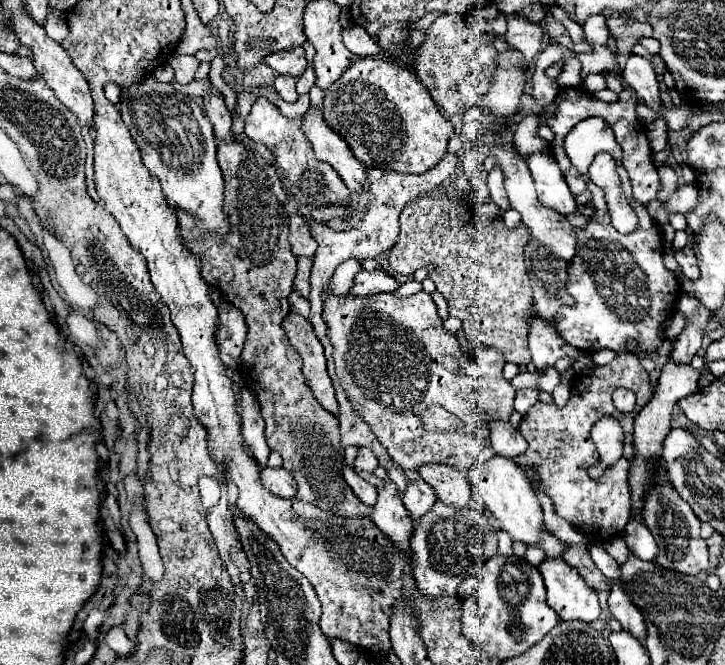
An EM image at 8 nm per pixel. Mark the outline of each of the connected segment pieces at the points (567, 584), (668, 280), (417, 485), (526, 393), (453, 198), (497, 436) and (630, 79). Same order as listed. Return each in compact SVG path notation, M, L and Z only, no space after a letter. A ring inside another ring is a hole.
M546 556L538 570L548 590L546 604L556 610L560 620L594 622L600 616L596 590L590 588L582 580L582 574L562 556Z
M590 176L586 178L588 190L592 194L590 206L594 208L594 214L588 216L588 222L580 228L574 228L576 234L576 254L568 264L568 282L566 292L576 300L574 306L562 306L556 314L556 326L558 332L562 332L562 338L572 344L574 348L582 352L596 352L602 348L614 350L616 354L626 352L624 344L626 340L636 340L640 346L640 354L650 354L662 344L662 324L670 316L670 312L676 306L678 300L678 280L674 274L670 274L662 262L662 236L658 230L658 224L650 218L646 206L632 200L632 208L638 214L638 228L632 234L620 234L612 222L610 214L604 202L604 192L598 188Z
M418 478L414 482L408 482L408 488L406 488L402 500L404 500L404 506L410 512L410 516L416 520L418 516L422 516L426 510L432 508L432 504L436 502L436 494L422 478Z
M518 390L516 392L516 400L514 400L514 408L520 414L524 414L536 402L538 402L538 390Z
M430 194L420 196L406 204L400 214L402 232L398 236L396 246L390 250L390 266L400 276L410 276L418 268L434 264L434 272L430 280L436 284L438 292L448 302L448 314L462 320L462 328L468 334L472 346L480 348L496 348L504 354L508 362L518 366L530 362L528 344L528 316L530 304L533 304L533 291L524 262L524 246L530 238L530 230L522 224L514 230L504 228L502 210L488 202L482 208L470 208L458 194ZM466 212L474 212L470 222L466 224Z
M496 420L496 422L490 422L488 426L490 426L490 442L492 442L492 448L498 456L516 458L528 448L526 438L510 422Z
M630 54L622 74L622 82L634 88L636 94L644 100L644 104L660 114L660 94L658 94L660 90L658 90L658 80L650 60Z

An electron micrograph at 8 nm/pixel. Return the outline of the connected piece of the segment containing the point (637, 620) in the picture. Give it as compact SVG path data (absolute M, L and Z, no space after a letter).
M614 582L608 594L608 608L612 616L622 624L626 632L632 632L638 640L646 640L646 628L642 624L642 614L634 606L634 602L628 598L620 582Z

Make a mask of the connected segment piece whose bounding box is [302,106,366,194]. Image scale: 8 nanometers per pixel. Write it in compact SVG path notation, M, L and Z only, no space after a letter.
M310 106L302 116L302 132L314 148L314 156L328 162L346 182L348 190L354 194L362 192L366 180L366 168L354 158L348 144L336 134L322 116L322 106Z

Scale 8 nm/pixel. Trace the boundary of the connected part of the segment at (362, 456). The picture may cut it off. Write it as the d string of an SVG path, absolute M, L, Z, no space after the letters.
M360 448L360 452L358 452L352 468L354 470L364 470L364 472L374 472L376 466L378 466L378 460L372 454L372 450L370 448Z

